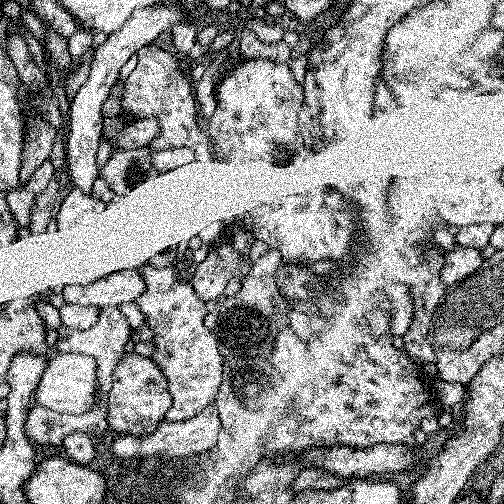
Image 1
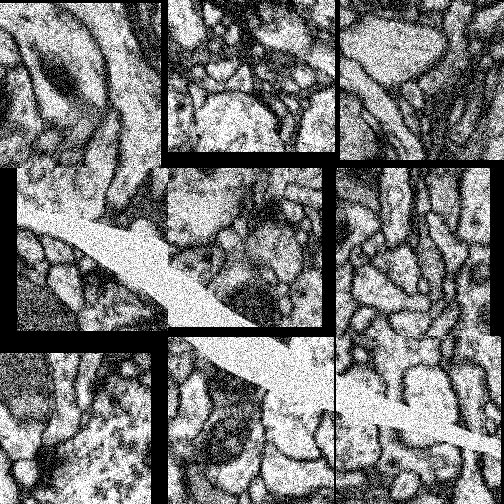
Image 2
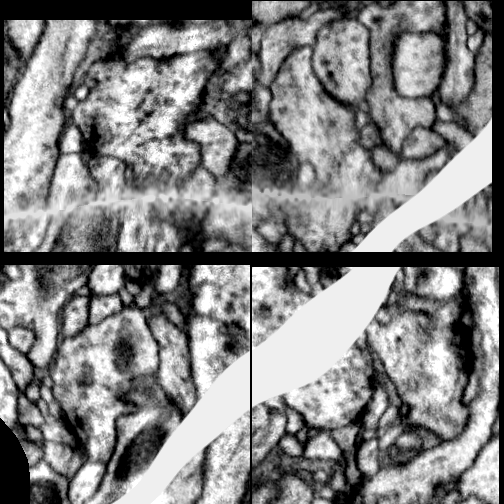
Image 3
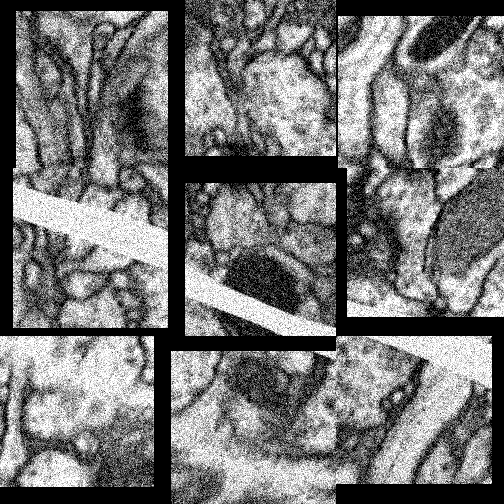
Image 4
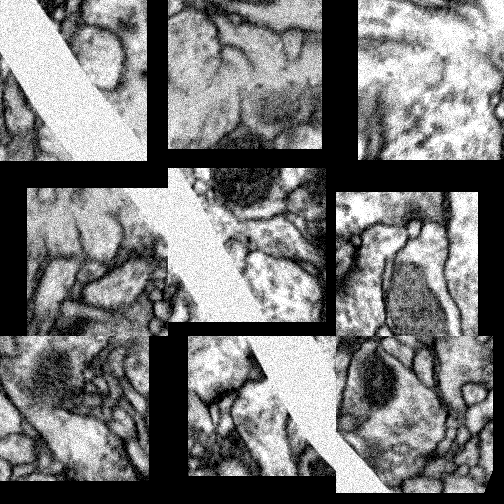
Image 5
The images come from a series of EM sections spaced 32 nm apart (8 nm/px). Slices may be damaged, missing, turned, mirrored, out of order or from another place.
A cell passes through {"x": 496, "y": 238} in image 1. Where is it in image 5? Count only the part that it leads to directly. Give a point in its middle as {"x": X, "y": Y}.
{"x": 424, "y": 367}

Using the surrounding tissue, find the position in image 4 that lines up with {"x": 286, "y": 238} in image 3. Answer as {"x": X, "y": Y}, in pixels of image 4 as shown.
{"x": 268, "y": 209}

